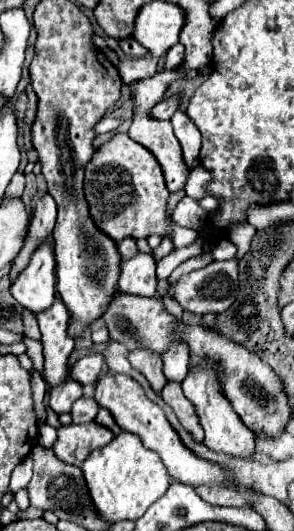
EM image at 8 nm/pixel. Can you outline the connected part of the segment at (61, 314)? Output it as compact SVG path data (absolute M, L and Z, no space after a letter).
M55 300L55 304L49 310L35 316L39 320L41 344L43 344L43 356L45 356L45 366L41 376L51 388L55 388L67 380L69 356L75 346L73 338L67 332L69 312L61 300Z

